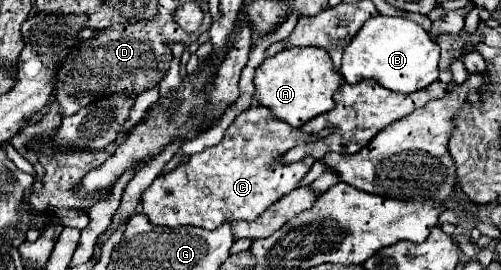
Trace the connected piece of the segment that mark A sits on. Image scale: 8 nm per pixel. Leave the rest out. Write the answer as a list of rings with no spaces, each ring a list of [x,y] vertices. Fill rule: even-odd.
[[[294,47],[262,61],[254,75],[254,99],[258,105],[268,107],[276,119],[292,127],[302,127],[316,115],[334,109],[332,95],[340,83],[342,75],[334,73],[332,59],[328,53],[324,53],[324,49]]]

